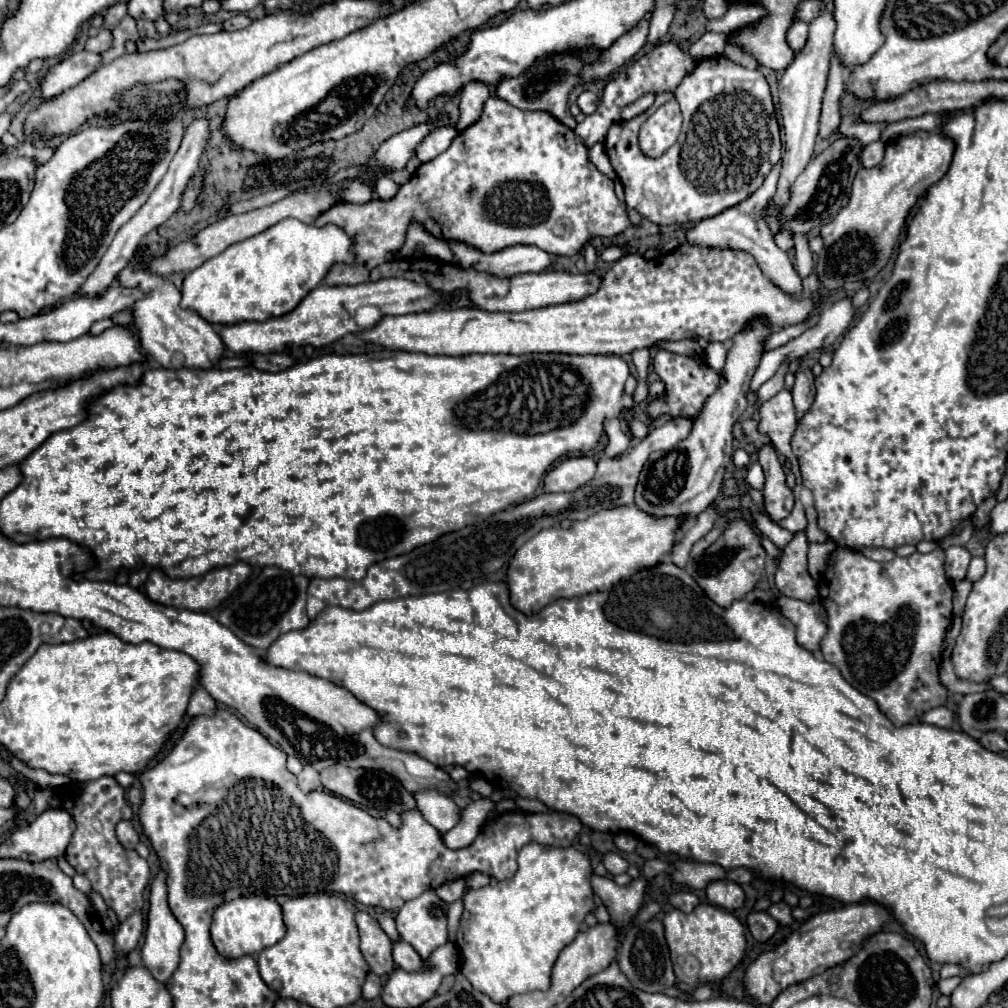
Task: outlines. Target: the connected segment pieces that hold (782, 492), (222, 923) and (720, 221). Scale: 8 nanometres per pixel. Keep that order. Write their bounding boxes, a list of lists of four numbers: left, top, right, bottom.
[[758,444,794,522],[212,896,286,958],[686,160,802,296]]

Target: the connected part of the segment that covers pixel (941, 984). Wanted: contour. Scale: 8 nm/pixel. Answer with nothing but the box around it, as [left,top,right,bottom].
[937,976,960,996]

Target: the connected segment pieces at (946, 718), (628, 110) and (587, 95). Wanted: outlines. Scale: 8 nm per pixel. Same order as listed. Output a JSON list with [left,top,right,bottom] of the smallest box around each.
[[922,706,952,728],[620,94,654,120],[578,90,598,114]]

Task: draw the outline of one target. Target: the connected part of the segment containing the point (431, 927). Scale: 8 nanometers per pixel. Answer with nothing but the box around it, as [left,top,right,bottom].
[396,890,448,958]

